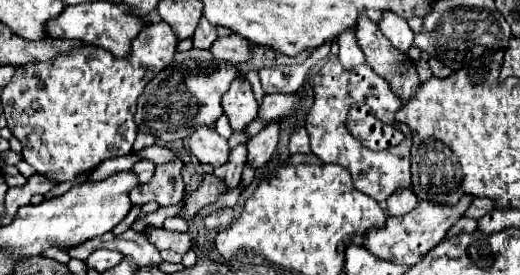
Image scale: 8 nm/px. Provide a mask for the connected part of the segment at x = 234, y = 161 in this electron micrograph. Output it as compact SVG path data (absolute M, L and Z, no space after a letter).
M240 144L240 146L232 148L228 162L222 164L220 168L216 168L214 174L218 174L228 184L228 190L232 190L242 180L244 164L246 164L246 144Z

